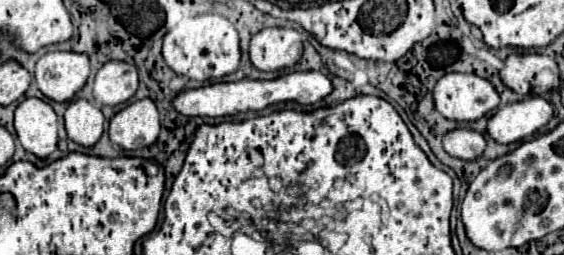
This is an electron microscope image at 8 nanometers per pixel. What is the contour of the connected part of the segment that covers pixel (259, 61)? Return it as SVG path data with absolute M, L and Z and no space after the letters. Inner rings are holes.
M265 28L249 44L251 64L271 72L291 68L303 54L303 38L293 28Z

